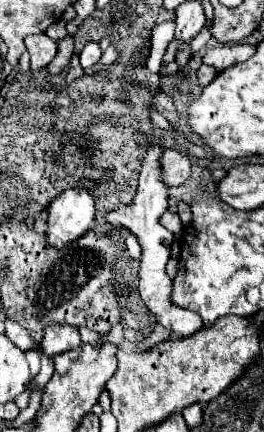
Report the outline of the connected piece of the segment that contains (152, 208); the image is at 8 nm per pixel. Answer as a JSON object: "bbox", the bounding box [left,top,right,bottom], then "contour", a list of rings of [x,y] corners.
{"bbox":[106,137,202,337],"contour":[[[156,137],[156,139],[152,139],[148,143],[144,159],[142,159],[138,191],[136,191],[132,203],[108,211],[106,219],[111,224],[124,225],[140,241],[140,247],[142,247],[142,257],[140,257],[140,295],[142,295],[142,301],[146,303],[146,307],[156,315],[158,323],[166,325],[178,337],[190,337],[198,329],[202,329],[202,317],[198,317],[196,313],[192,313],[188,309],[178,309],[178,307],[170,305],[172,281],[170,281],[170,277],[166,277],[166,271],[164,271],[164,267],[166,267],[166,263],[170,259],[170,245],[174,241],[174,235],[158,223],[160,215],[168,209],[168,185],[164,183],[162,165],[160,165],[162,151],[164,151],[162,137]]]}

